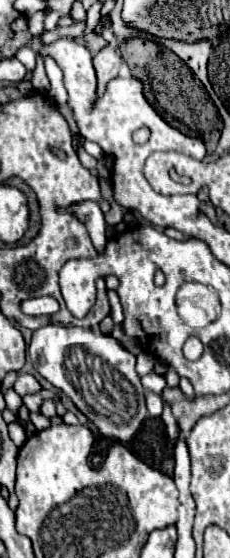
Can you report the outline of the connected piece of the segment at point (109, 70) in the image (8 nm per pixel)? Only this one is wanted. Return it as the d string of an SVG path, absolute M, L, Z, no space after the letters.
M111 43L107 47L103 47L95 57L93 57L93 65L95 65L95 71L97 71L97 95L103 95L105 91L105 85L117 77L119 73L119 67L121 67L121 55L119 55L119 49L113 47Z

